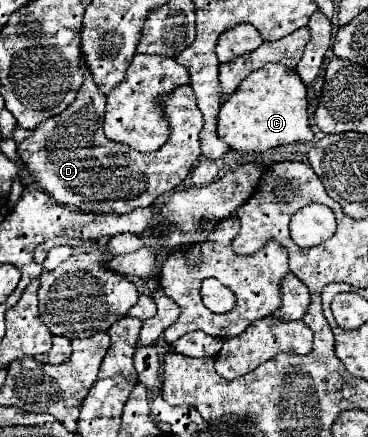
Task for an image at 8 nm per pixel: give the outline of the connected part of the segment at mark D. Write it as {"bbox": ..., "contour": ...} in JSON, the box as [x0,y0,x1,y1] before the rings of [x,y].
{"bbox":[17,57,203,213],"contour":[[[81,57],[83,85],[77,91],[77,99],[59,115],[41,123],[29,139],[25,139],[17,153],[37,179],[37,183],[63,205],[75,205],[81,211],[97,213],[129,213],[137,207],[153,205],[153,201],[179,185],[195,161],[199,159],[199,131],[203,127],[203,115],[197,107],[197,97],[191,87],[177,87],[177,91],[165,95],[161,109],[169,119],[169,139],[165,147],[153,153],[141,153],[128,145],[109,140],[103,131],[103,118],[107,99],[95,87],[91,71]]]}

